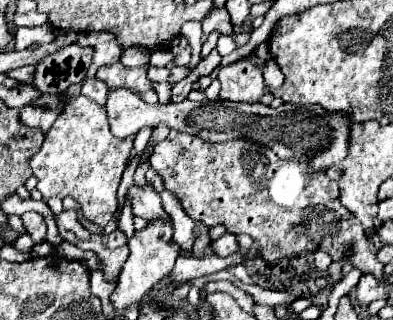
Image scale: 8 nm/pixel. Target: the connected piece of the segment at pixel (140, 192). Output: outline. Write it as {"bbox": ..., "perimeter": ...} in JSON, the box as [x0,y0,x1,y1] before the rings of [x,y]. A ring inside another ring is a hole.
{"bbox":[128,186,170,222],"perimeter":[[[130,186],[128,194],[132,196],[132,208],[134,208],[134,216],[140,216],[148,222],[152,220],[170,220],[170,216],[164,212],[162,204],[160,204],[160,196],[152,190],[152,186]]]}

